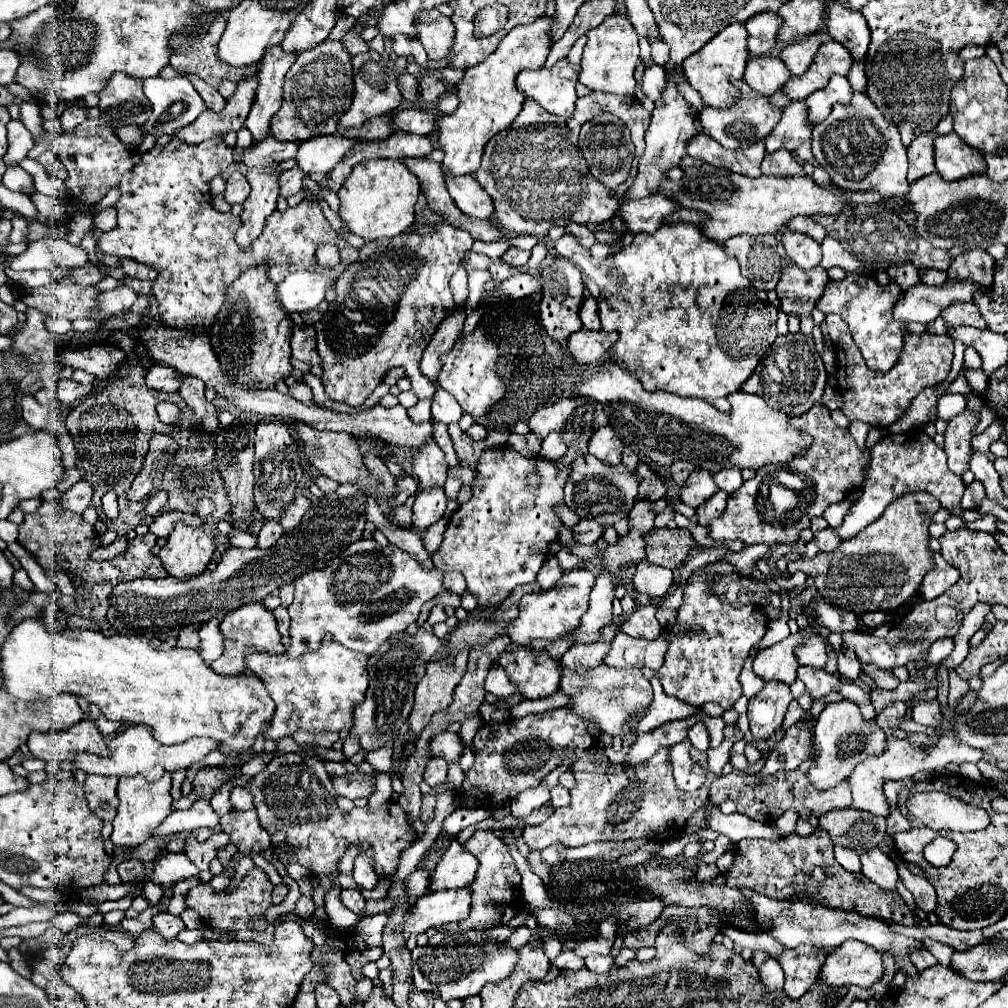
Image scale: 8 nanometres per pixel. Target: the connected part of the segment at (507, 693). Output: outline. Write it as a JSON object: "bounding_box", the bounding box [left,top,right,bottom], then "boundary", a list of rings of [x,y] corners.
{"bounding_box":[485,665,517,699],"boundary":[[[493,665],[485,679],[485,691],[495,695],[497,699],[507,699],[517,693],[517,687],[507,679],[507,673],[503,671],[503,667]]]}

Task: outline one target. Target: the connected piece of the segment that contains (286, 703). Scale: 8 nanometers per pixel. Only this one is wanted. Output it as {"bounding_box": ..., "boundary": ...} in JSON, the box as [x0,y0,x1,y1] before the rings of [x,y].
{"bounding_box":[245,635,369,741],"boundary":[[[327,635],[317,651],[301,657],[249,653],[245,665],[251,673],[265,681],[269,695],[275,701],[275,715],[271,727],[263,733],[265,739],[279,741],[281,737],[293,735],[299,729],[315,731],[341,731],[353,727],[353,707],[363,701],[369,675],[367,675],[367,655],[355,653],[341,643],[335,643]]]}

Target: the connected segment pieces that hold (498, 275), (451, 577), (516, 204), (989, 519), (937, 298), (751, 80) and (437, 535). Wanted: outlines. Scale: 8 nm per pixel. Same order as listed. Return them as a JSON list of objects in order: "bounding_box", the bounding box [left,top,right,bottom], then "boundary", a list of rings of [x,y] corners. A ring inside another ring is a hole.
[{"bounding_box":[489,261,519,281],"boundary":[[[495,261],[495,263],[489,267],[489,273],[493,275],[495,281],[505,281],[505,279],[517,275],[519,269],[517,269],[517,267],[511,267],[511,265],[503,263],[503,261]]]},{"bounding_box":[445,571,465,593],"boundary":[[[455,571],[445,575],[445,585],[455,593],[465,593],[465,579],[463,579],[463,575],[459,575]]]},{"bounding_box":[475,99,635,237],"boundary":[[[525,99],[515,123],[511,127],[505,127],[499,135],[495,135],[495,139],[489,139],[485,147],[483,163],[475,173],[475,179],[491,195],[495,205],[495,217],[499,225],[511,235],[545,237],[551,227],[567,227],[569,223],[605,223],[619,209],[619,197],[623,197],[627,187],[633,183],[635,167],[625,183],[609,189],[603,187],[603,183],[599,183],[599,179],[589,173],[589,167],[581,159],[563,159],[563,155],[559,155],[559,135],[555,135],[555,127],[559,127],[557,115],[547,113],[543,111],[543,107],[539,107],[539,103]]]},{"bounding_box":[967,514,997,534],"boundary":[[[992,514],[985,515],[979,522],[967,522],[968,529],[994,534],[997,531],[996,518]]]},{"bounding_box":[893,281,991,325],"boundary":[[[945,281],[941,287],[917,283],[897,301],[893,317],[899,321],[917,321],[927,325],[943,313],[943,307],[949,307],[951,303],[971,303],[979,291],[991,295],[991,291],[979,287],[979,283]]]},{"bounding_box":[745,55,789,95],"boundary":[[[775,55],[751,57],[747,61],[745,77],[749,87],[761,95],[773,95],[789,81],[789,71],[785,63]]]},{"bounding_box":[424,519,447,556],"boundary":[[[439,519],[437,523],[433,523],[431,527],[426,530],[424,541],[424,548],[430,556],[437,552],[443,541],[443,533],[445,533],[445,527],[447,527],[447,519]]]}]

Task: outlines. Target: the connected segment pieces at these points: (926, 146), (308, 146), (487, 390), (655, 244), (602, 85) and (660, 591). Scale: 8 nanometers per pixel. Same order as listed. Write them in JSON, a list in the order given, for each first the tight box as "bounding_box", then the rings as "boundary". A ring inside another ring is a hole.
[{"bounding_box":[909,131,935,181],"boundary":[[[925,131],[925,135],[919,135],[911,145],[909,145],[909,181],[915,181],[923,175],[929,175],[935,171],[935,151],[933,151],[933,141],[935,141],[933,131]]]},{"bounding_box":[295,135,357,173],"boundary":[[[321,135],[307,139],[299,147],[295,159],[305,173],[329,173],[355,145],[355,141],[357,139],[347,139],[343,135]]]},{"bounding_box":[439,325,505,419],"boundary":[[[479,325],[447,355],[441,357],[443,369],[439,373],[439,387],[449,391],[461,405],[463,413],[469,413],[473,419],[481,417],[487,409],[491,409],[505,393],[503,383],[495,375],[497,357],[499,357],[497,345],[487,337],[487,333]]]},{"bounding_box":[555,223,755,413],"boundary":[[[665,223],[653,235],[635,235],[633,243],[627,245],[619,255],[607,257],[601,263],[595,263],[589,251],[583,249],[571,235],[557,239],[555,251],[581,267],[581,271],[597,283],[601,291],[599,313],[603,331],[619,333],[619,339],[613,347],[613,357],[621,365],[631,367],[647,391],[669,391],[681,397],[697,397],[711,403],[719,411],[729,413],[727,395],[735,393],[739,385],[751,377],[755,363],[723,355],[723,347],[719,347],[719,339],[715,339],[715,323],[719,323],[719,311],[723,311],[727,295],[731,295],[731,291],[747,291],[747,287],[753,285],[741,275],[739,261],[725,255],[723,245],[705,237],[697,225]]]},{"bounding_box":[579,13,639,95],"boundary":[[[613,13],[605,19],[605,23],[587,33],[579,81],[591,87],[593,91],[633,95],[635,93],[633,71],[637,65],[639,65],[639,35],[625,13]]]},{"bounding_box":[633,559,673,599],"boundary":[[[647,559],[639,561],[635,565],[633,585],[639,593],[649,593],[653,599],[661,599],[669,593],[673,585],[673,571],[659,565],[651,565]]]}]

